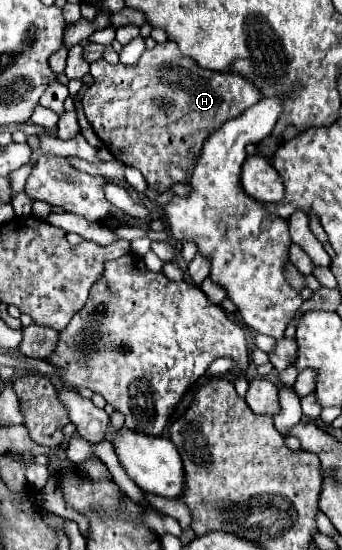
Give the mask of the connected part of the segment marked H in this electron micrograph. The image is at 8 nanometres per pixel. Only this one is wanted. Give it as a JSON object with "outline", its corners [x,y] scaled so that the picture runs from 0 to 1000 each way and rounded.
{"outline":[[[512,76],[453,80],[389,120],[319,116],[295,105],[266,116],[266,138],[278,149],[237,178],[260,225],[330,287],[412,309],[436,342],[459,349],[541,331],[594,255],[763,178],[711,138],[611,131],[535,102]]]}

